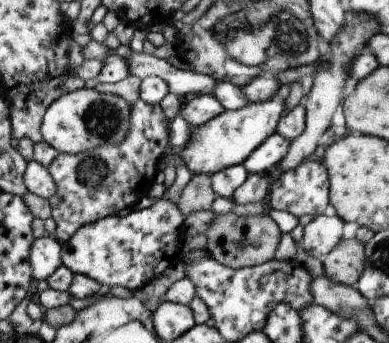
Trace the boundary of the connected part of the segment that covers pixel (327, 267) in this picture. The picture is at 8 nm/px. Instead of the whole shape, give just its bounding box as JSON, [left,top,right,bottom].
[321,239,363,286]

